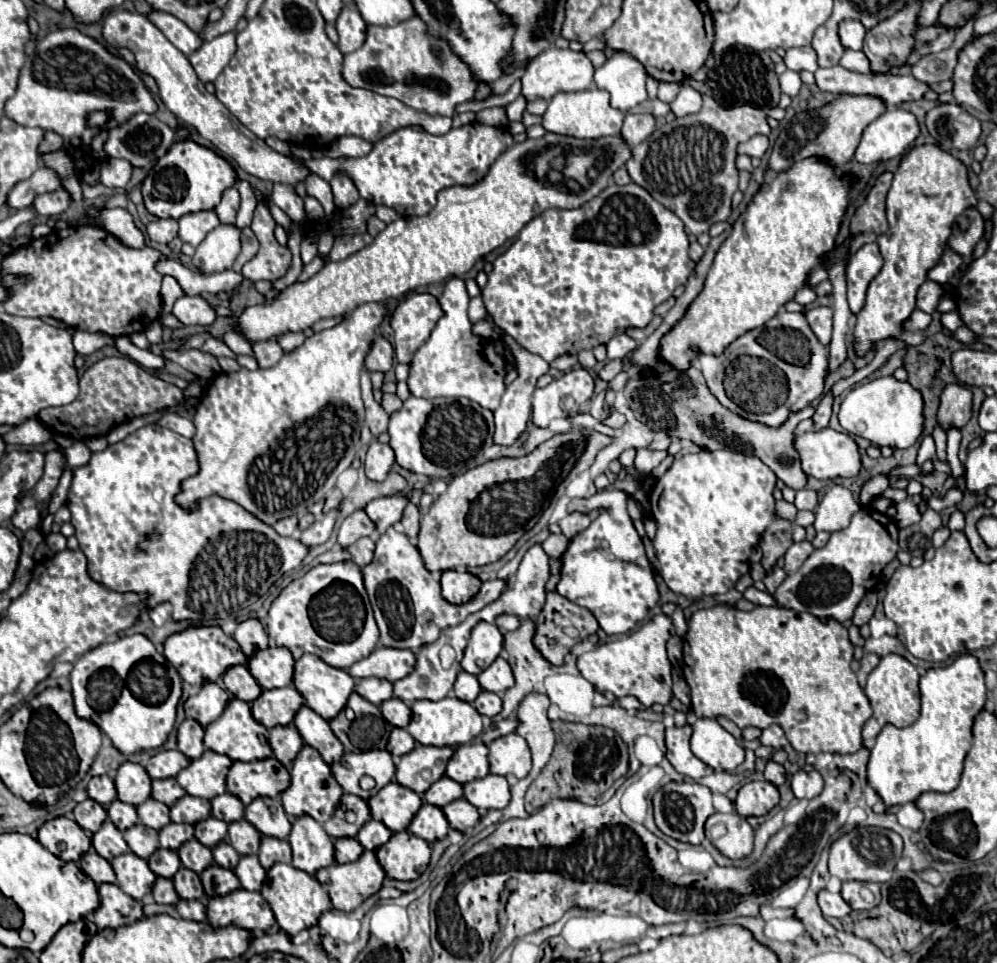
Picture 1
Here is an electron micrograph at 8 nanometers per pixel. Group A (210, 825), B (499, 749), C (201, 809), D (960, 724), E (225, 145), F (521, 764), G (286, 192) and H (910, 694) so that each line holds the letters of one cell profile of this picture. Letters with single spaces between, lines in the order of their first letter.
A
B F
C
D
E
G
H

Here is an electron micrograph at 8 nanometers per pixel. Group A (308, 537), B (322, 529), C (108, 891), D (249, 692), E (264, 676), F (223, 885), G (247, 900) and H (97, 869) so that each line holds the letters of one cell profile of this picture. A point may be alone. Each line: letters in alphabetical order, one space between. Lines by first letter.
A B
C
D
E
F
G
H

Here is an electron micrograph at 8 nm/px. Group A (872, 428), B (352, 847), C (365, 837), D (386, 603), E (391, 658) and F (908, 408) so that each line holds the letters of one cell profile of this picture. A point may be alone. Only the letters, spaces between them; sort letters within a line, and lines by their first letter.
A F
B
C
D
E

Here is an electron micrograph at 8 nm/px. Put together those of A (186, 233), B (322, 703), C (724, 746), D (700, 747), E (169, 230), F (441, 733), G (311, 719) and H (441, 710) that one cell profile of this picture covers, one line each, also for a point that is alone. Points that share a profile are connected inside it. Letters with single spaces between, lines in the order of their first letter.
A
B
C D
E
F H
G

